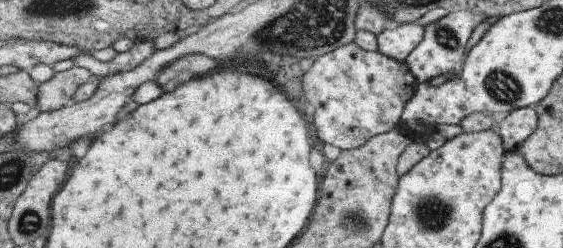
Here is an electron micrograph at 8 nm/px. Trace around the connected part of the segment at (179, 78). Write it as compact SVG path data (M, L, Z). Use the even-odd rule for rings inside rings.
M188 54L162 68L158 72L155 82L163 91L175 90L177 85L187 82L187 80L212 73L215 66L217 66L217 62L206 54Z

